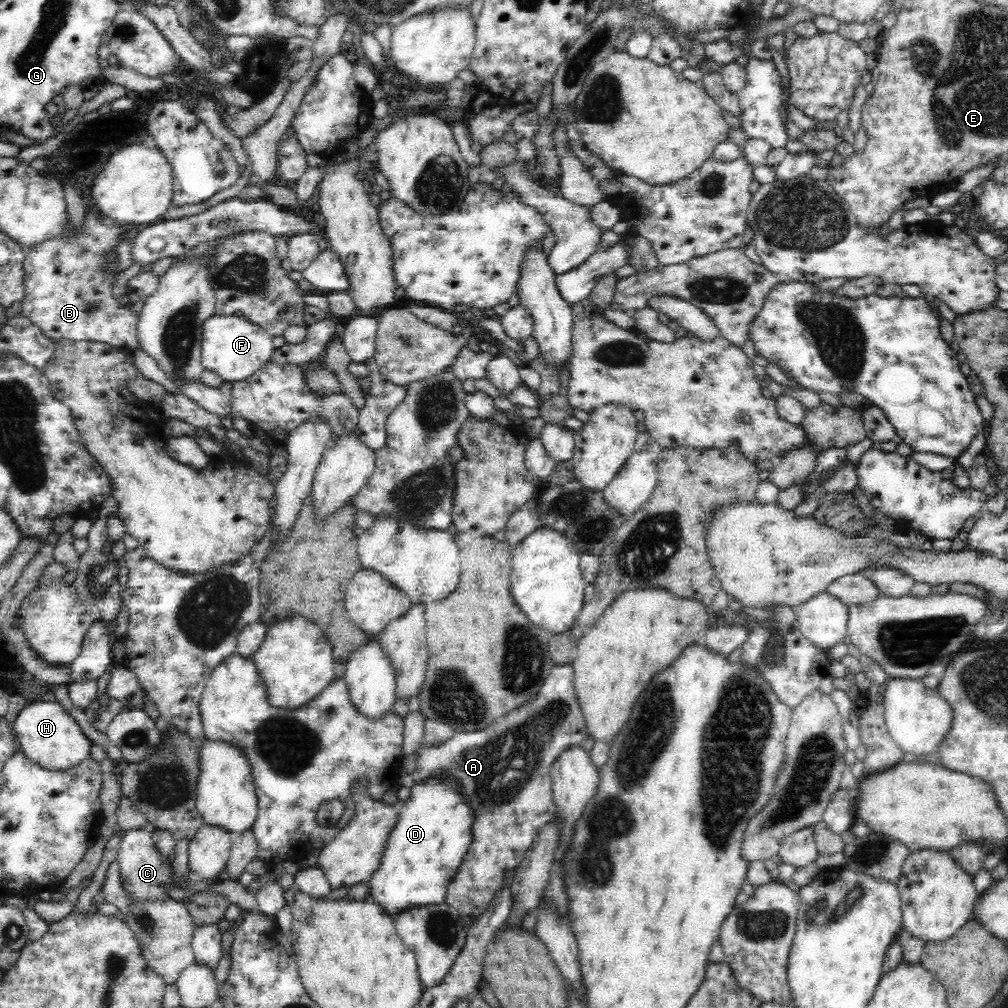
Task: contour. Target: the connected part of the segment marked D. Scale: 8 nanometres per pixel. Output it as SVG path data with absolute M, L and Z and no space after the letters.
M436 776L420 784L415 782L411 788L410 797L404 802L398 814L397 823L389 834L381 863L367 883L368 898L378 904L390 917L399 915L408 908L446 902L448 885L452 882L472 840L471 812L472 809L468 808L468 803L459 792L455 780Z

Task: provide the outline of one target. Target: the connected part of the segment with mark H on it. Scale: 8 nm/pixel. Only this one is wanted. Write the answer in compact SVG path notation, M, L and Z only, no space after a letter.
M36 700L26 704L14 720L13 734L26 758L52 771L68 769L90 756L91 740L58 701Z

